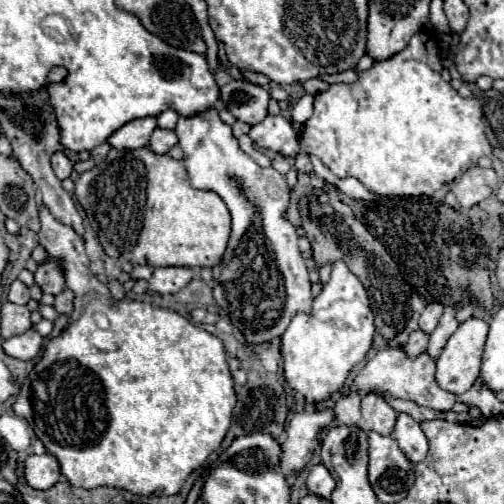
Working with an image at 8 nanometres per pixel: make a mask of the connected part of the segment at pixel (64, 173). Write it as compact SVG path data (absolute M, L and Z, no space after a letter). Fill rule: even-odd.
M56 151L52 155L52 169L54 169L54 173L56 173L58 179L66 179L66 177L70 177L72 163L70 163L70 159L62 151Z

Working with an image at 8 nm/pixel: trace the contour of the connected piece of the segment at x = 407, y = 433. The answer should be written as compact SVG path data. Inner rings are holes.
M406 413L398 415L396 427L392 431L392 439L404 451L408 461L412 461L414 465L424 461L424 457L428 453L428 441L426 441L420 425L410 415L406 415Z

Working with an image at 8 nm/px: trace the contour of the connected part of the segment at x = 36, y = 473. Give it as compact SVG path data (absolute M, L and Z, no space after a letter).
M50 453L30 455L24 461L24 479L32 489L50 489L60 481L60 465Z

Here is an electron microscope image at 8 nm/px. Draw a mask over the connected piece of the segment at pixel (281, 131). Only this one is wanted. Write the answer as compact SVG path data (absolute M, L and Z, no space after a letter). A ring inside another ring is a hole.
M268 115L262 123L254 125L248 135L258 147L272 149L284 157L296 157L300 153L296 131L292 123L282 115Z

